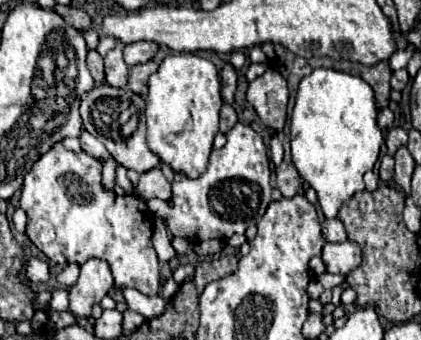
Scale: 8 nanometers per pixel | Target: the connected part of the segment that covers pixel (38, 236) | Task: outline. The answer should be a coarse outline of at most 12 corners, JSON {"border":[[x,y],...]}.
{"border":[[62,143],[24,177],[28,239],[160,291],[152,213]]}

